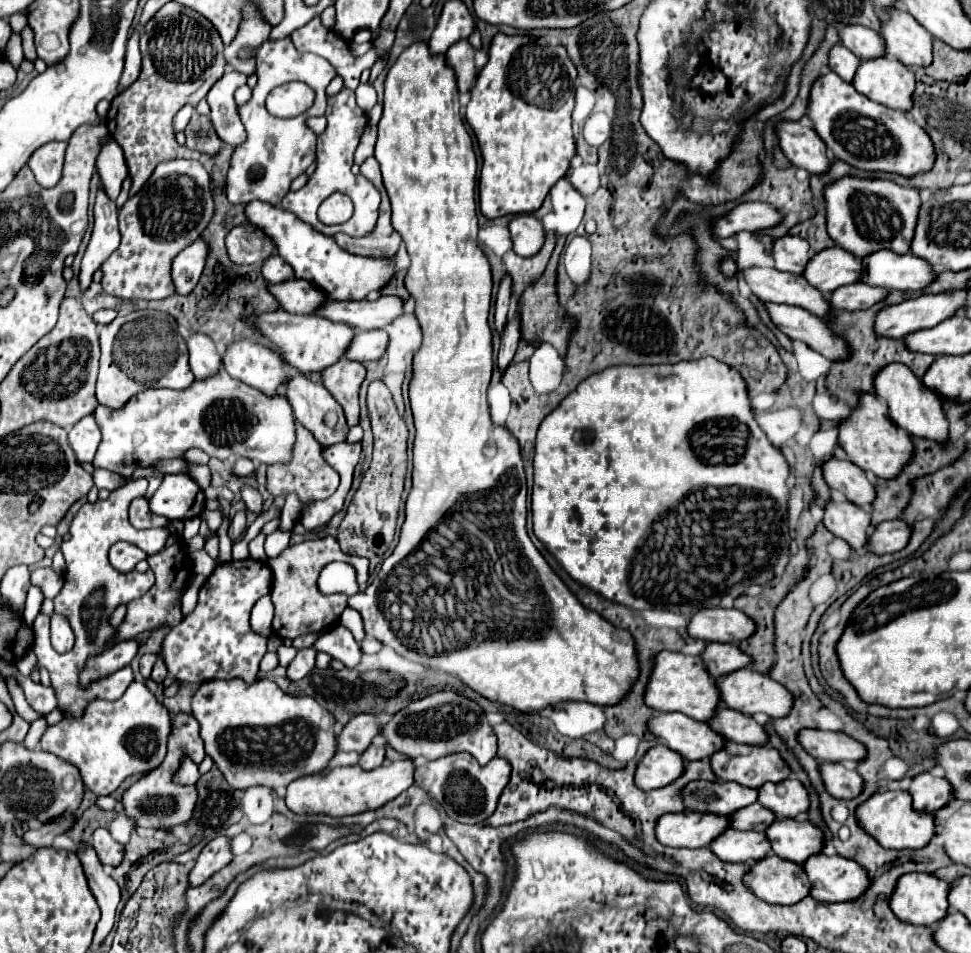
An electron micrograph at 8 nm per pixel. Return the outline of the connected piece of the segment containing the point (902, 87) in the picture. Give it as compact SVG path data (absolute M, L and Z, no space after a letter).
M881 56L873 60L863 60L859 64L853 86L869 100L905 112L911 108L915 76L899 60Z

